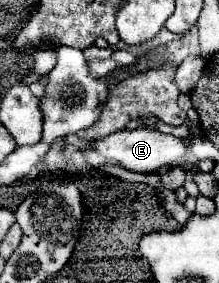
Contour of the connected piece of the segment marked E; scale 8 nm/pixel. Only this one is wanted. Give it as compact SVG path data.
M135 128L135 130L119 130L115 134L109 134L107 138L95 140L93 146L95 146L93 150L85 150L87 162L91 166L117 164L131 172L151 174L151 172L157 172L161 166L179 162L179 158L183 158L191 150L191 138L177 138L177 136L161 134L149 128Z

